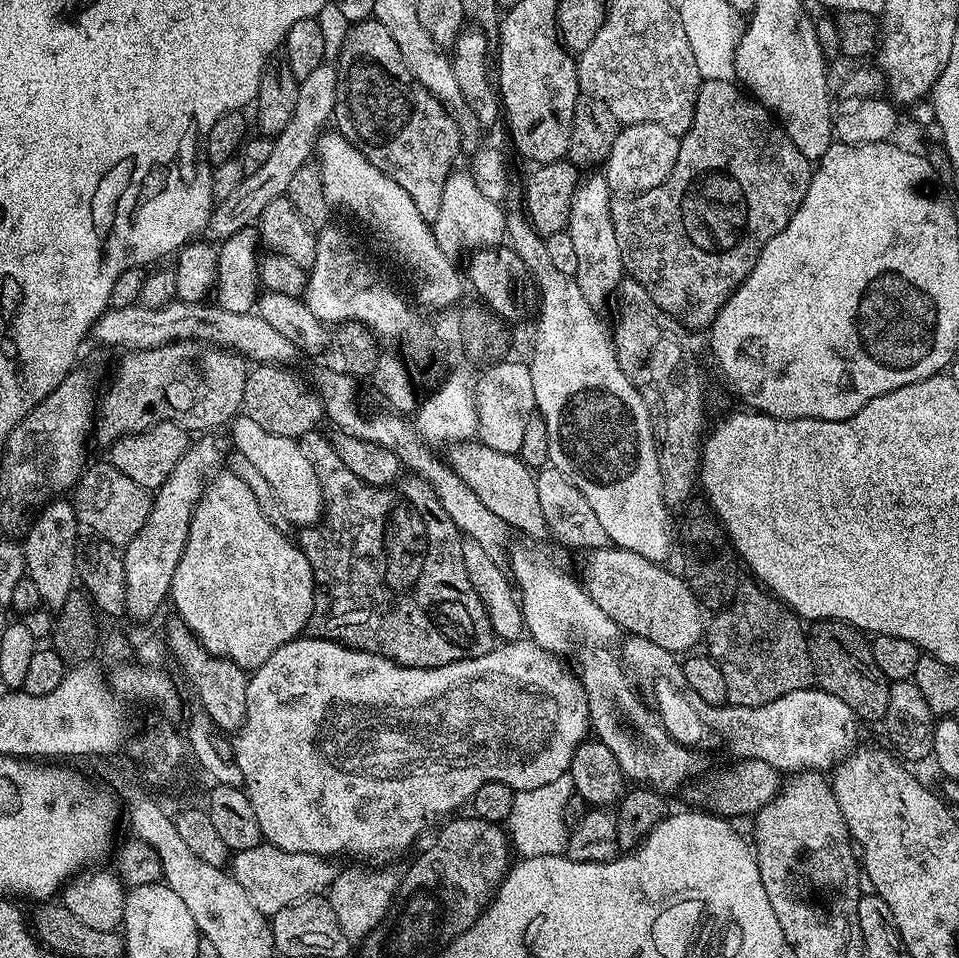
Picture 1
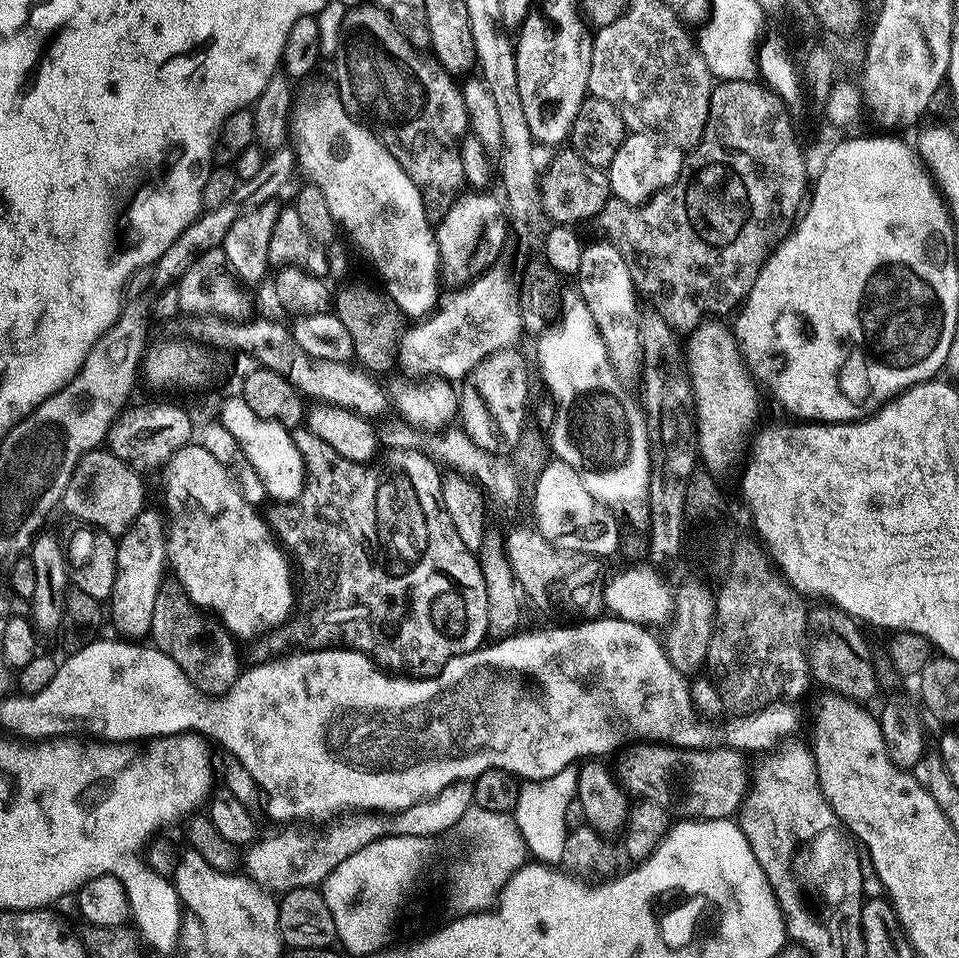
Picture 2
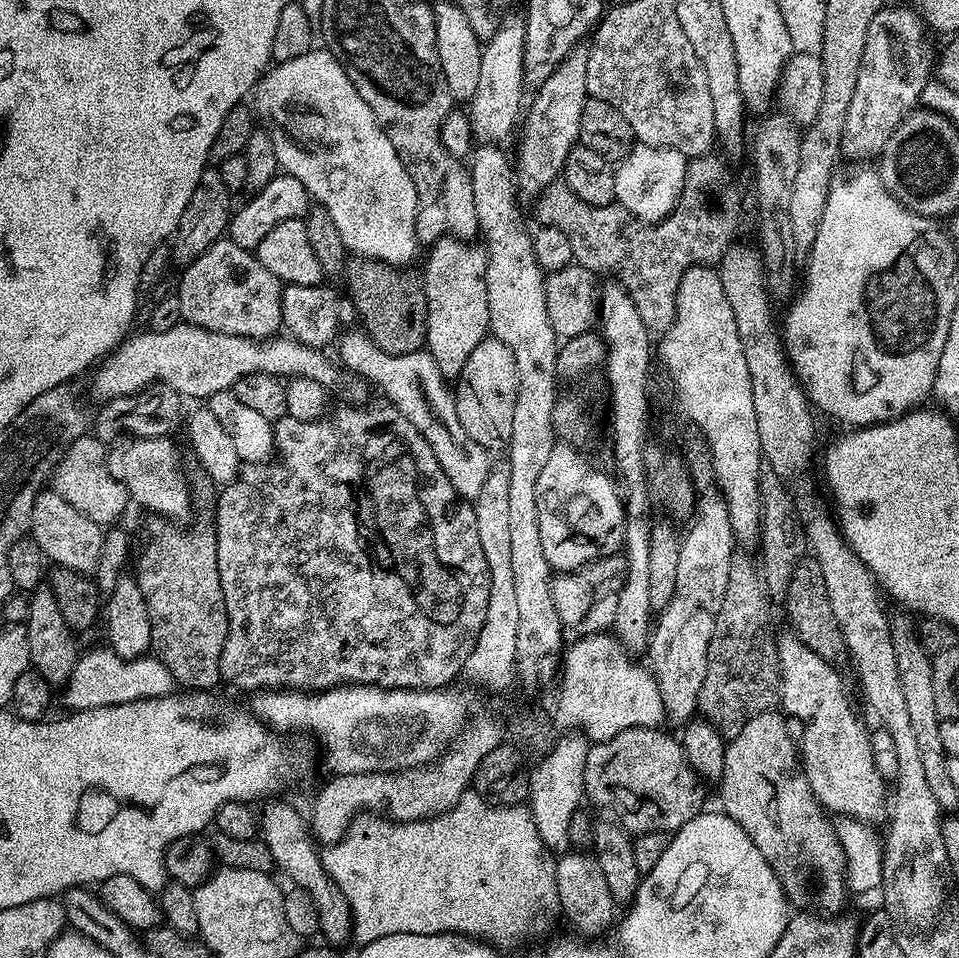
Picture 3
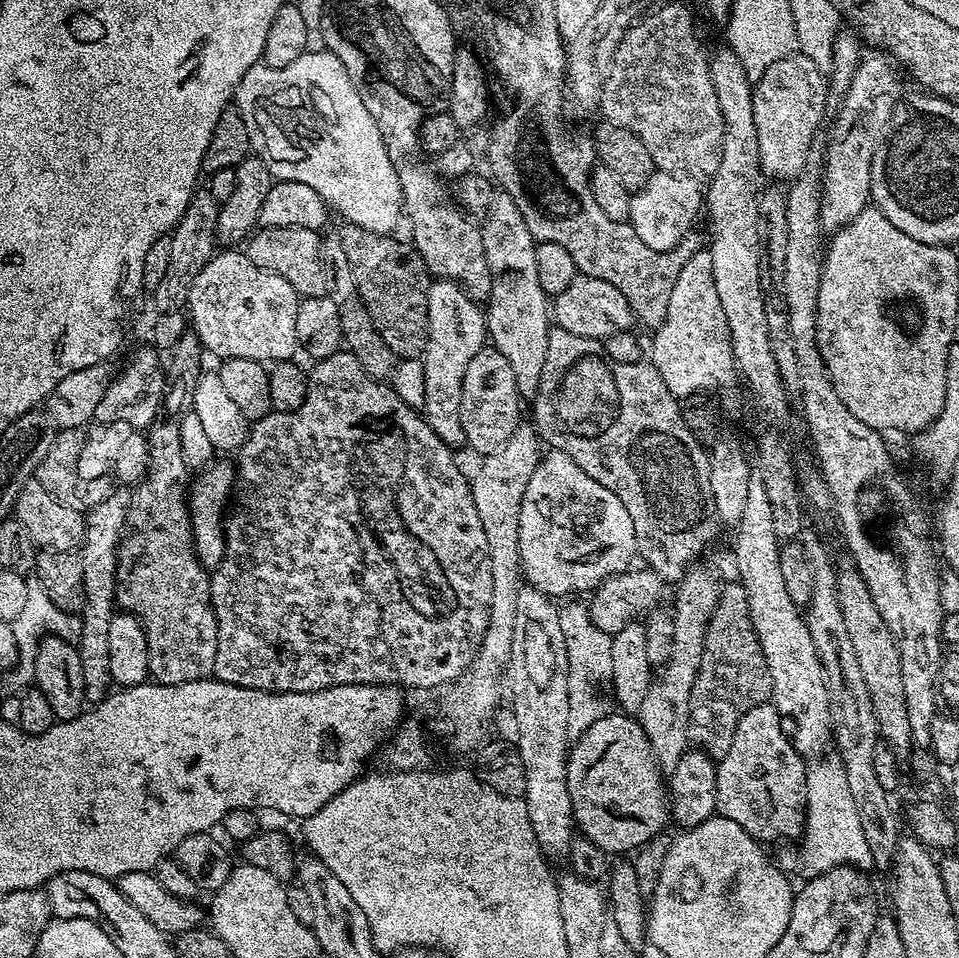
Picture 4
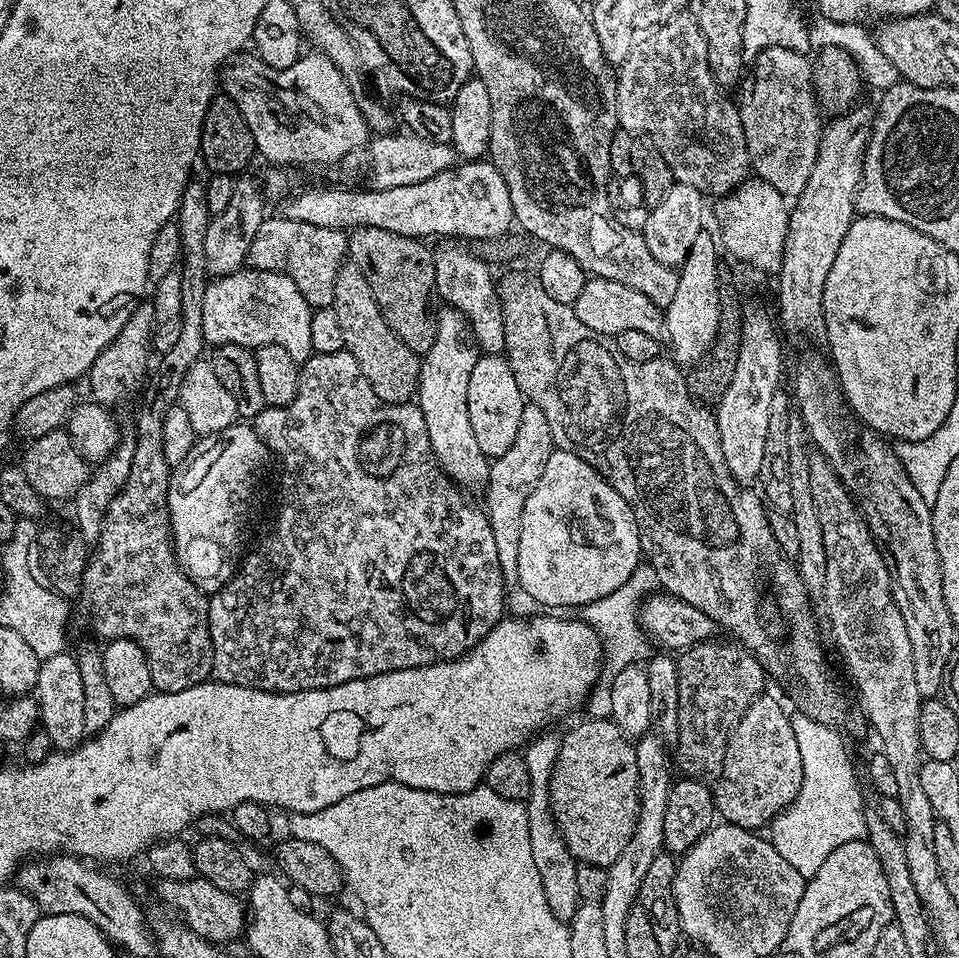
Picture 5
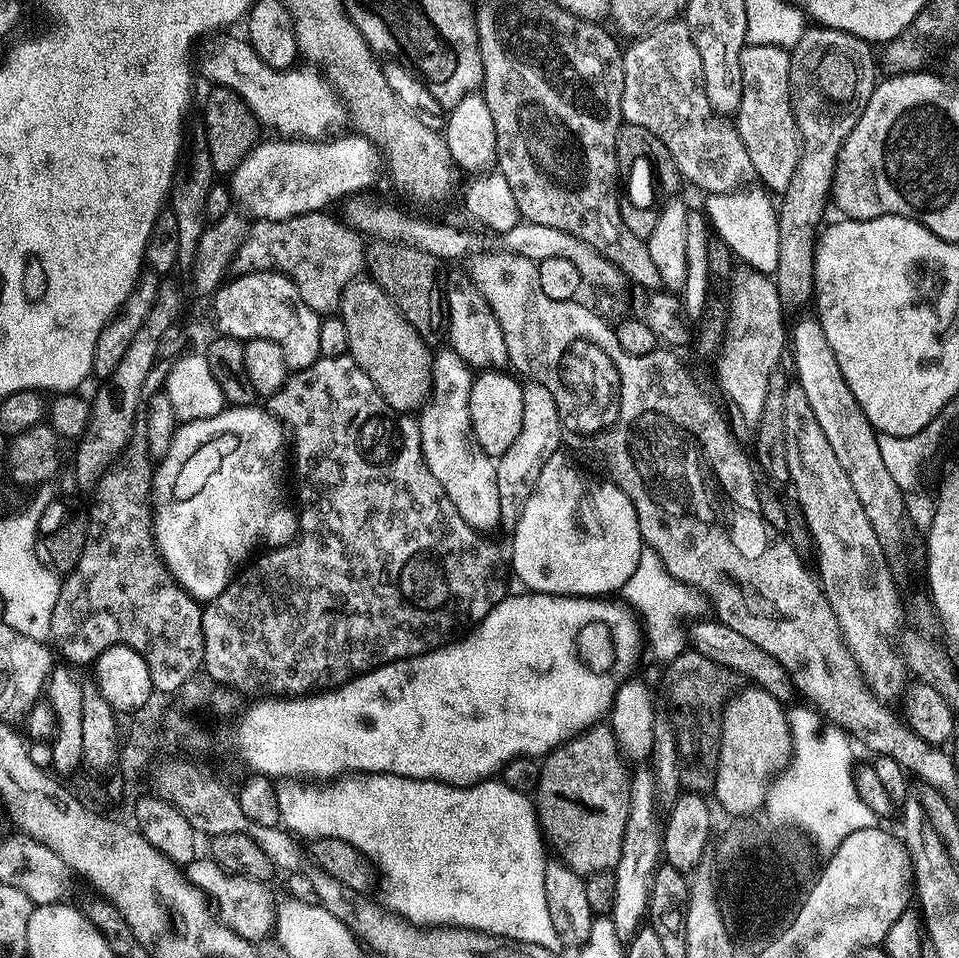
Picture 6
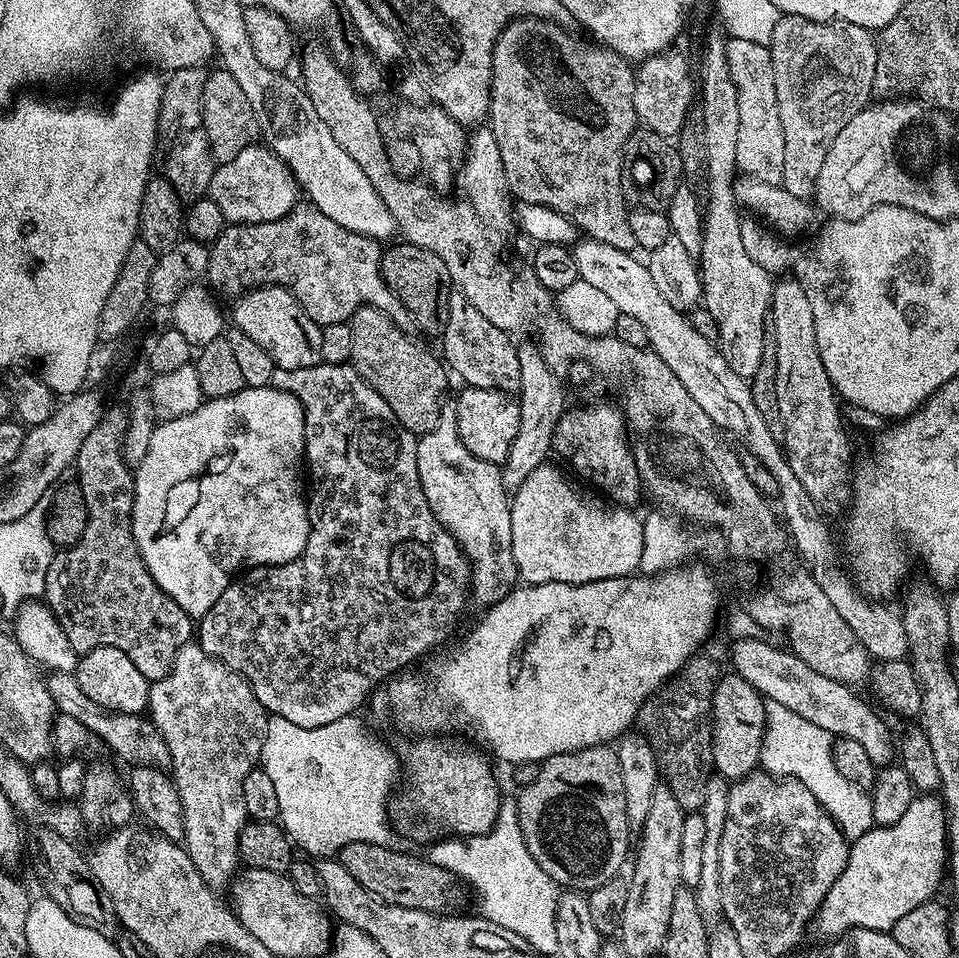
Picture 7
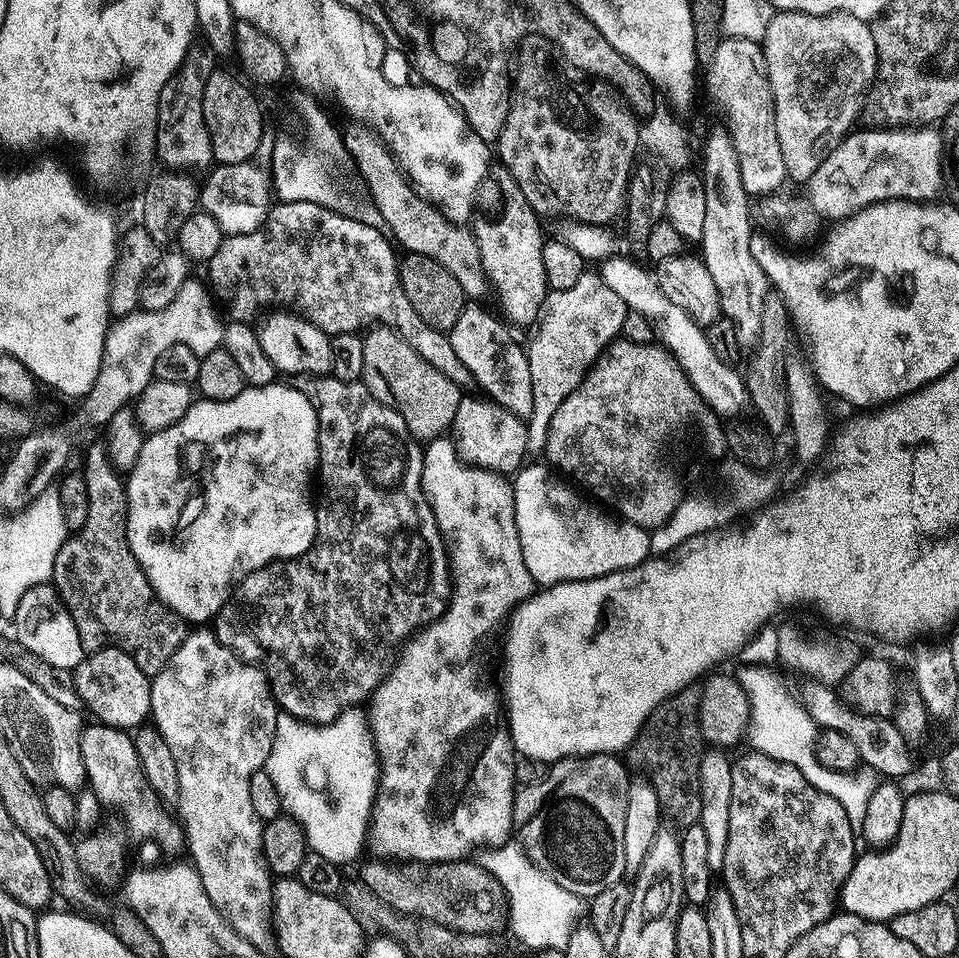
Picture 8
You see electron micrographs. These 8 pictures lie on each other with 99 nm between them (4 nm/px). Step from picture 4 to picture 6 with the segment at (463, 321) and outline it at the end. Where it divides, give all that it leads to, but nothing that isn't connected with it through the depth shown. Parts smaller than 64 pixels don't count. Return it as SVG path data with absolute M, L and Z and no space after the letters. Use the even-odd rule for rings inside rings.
M451 350L437 351L432 358L432 394L418 416L420 445L426 466L449 500L462 514L468 525L481 534L488 534L491 528L502 524L498 482L496 481L496 460L487 456L472 439L470 422L470 390L474 379L473 369L469 368L461 356Z

